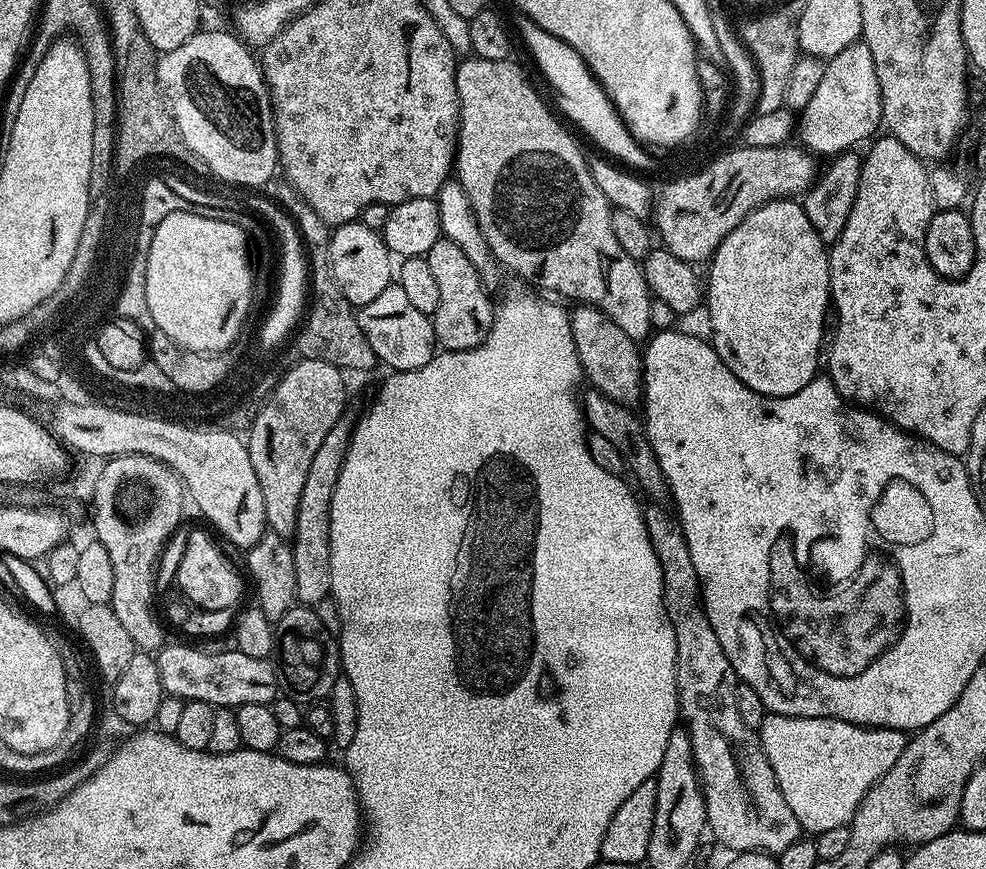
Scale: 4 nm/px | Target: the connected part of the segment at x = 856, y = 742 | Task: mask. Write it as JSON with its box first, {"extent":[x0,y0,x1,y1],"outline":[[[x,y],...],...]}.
{"extent":[758,715,909,834],"outline":[[[765,715],[758,730],[760,745],[774,770],[774,778],[786,798],[786,806],[794,810],[801,829],[808,834],[834,830],[834,826],[851,825],[862,798],[902,758],[909,737],[893,728],[864,728],[861,724],[842,722],[835,718],[802,718],[801,716]]]}

